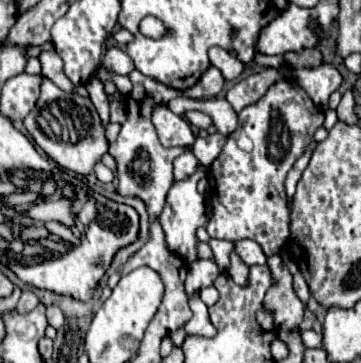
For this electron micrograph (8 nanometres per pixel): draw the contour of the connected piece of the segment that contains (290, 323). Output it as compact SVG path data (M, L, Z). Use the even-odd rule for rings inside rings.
M280 255L268 257L268 267L276 285L266 293L266 307L274 313L274 325L278 331L296 329L304 315L304 305L292 289L292 275Z

